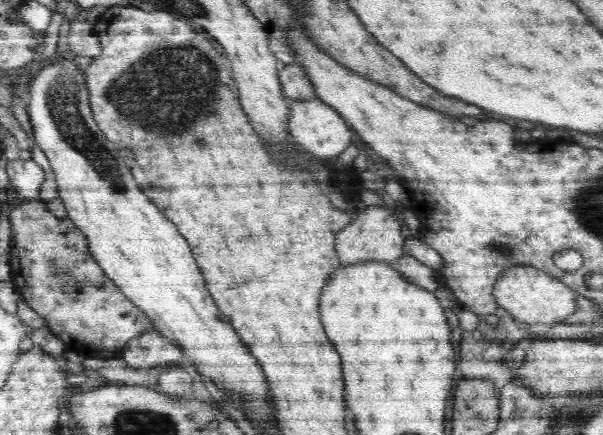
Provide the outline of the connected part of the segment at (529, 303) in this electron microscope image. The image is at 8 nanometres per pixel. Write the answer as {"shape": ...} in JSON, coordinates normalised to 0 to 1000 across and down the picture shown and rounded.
{"shape":[[[862,607],[836,618],[818,648],[818,674],[824,701],[856,740],[869,745],[899,745],[912,754],[920,745],[935,745],[935,736],[957,710],[954,671],[925,637],[889,609]]]}

